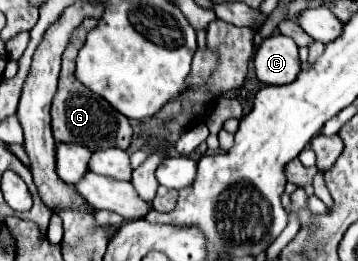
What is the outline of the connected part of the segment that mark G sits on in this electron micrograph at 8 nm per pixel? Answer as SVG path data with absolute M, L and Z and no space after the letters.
M86 18L80 28L74 30L72 34L72 42L68 44L68 48L64 50L64 58L62 58L62 72L60 72L60 84L58 84L58 94L52 102L52 132L54 132L54 140L56 142L68 142L68 144L82 144L86 148L94 150L106 150L110 146L116 146L120 150L126 150L132 142L132 126L128 122L126 116L122 116L118 110L114 110L104 98L96 96L94 92L90 92L84 84L80 84L74 78L74 68L76 68L76 54L82 48L84 40L86 40L86 32L92 30L96 26L94 18Z

